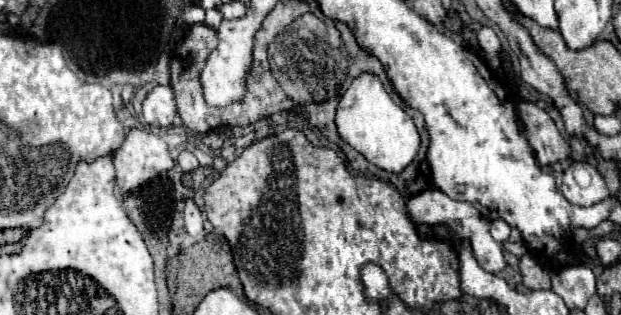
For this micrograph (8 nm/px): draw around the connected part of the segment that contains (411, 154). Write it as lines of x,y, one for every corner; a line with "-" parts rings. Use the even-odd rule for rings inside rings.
360,74
342,94
336,112
336,126
344,142
386,172
402,172
418,154
420,136
416,126
394,126
394,102
374,74

